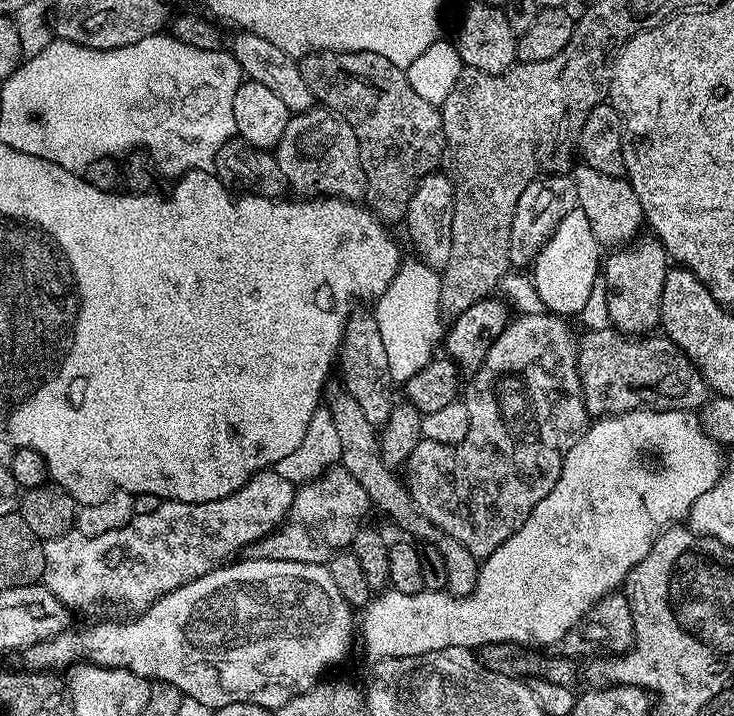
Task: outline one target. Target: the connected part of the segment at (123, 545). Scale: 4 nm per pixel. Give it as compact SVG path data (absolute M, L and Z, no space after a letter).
M265 470L250 477L234 494L218 498L214 502L191 504L165 500L160 503L158 510L154 510L154 514L133 516L126 526L110 530L110 534L87 536L75 530L67 532L65 536L43 541L45 570L42 583L70 610L88 608L91 604L102 603L103 600L117 600L118 603L133 608L133 613L139 614L166 593L212 571L218 562L231 561L237 554L243 553L248 545L256 544L262 537L276 531L288 517L295 493L294 485L282 478L282 474Z

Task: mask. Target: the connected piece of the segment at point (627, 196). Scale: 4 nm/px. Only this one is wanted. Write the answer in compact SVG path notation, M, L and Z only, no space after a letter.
M583 162L577 163L570 175L578 186L578 206L586 212L590 230L594 230L593 237L601 246L615 250L629 243L641 231L640 224L642 228L645 223L642 202L638 202L638 194L634 194L628 179L602 174Z

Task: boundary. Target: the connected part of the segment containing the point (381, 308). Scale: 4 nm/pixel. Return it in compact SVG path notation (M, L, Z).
M419 258L411 259L401 263L390 286L386 286L374 304L378 330L382 334L382 343L386 345L386 358L390 362L390 374L396 382L414 378L422 366L430 363L434 359L432 347L435 344L437 347L442 336L440 272Z

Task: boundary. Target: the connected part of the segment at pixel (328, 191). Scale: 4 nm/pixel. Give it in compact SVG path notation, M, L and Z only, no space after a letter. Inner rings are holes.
M323 106L289 115L286 131L276 143L274 155L282 166L284 183L300 198L336 196L339 200L363 201L366 196L366 174L362 170L358 138L341 116Z

